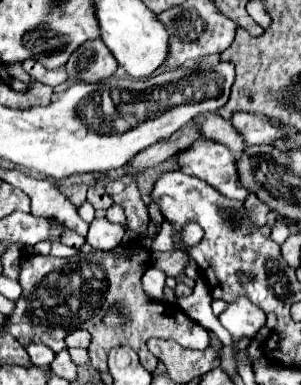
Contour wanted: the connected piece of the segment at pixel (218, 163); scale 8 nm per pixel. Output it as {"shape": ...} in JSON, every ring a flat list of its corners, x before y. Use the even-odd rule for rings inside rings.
{"shape":[[198,138,196,142,192,142,192,146,188,146,188,150,182,150,176,160,180,168,186,168,188,174,212,184,226,198,240,202,246,200,248,190,238,182,234,164,236,158,220,142]]}

